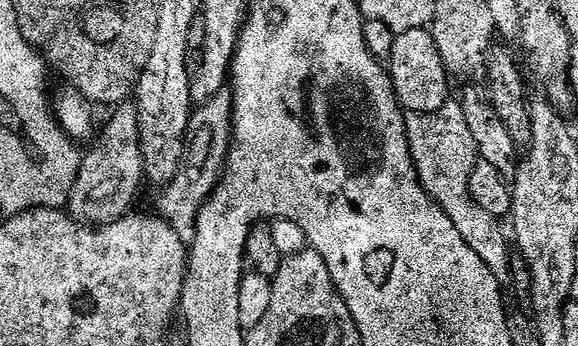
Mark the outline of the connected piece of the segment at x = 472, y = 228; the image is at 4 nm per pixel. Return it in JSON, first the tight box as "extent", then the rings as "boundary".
{"extent":[407,100,512,284],"boundary":[[[449,100],[439,110],[432,114],[408,113],[407,139],[413,156],[413,164],[419,173],[419,182],[425,188],[427,195],[435,201],[449,216],[461,232],[461,240],[485,260],[489,272],[497,276],[500,284],[510,280],[510,260],[512,255],[507,252],[509,238],[499,231],[500,223],[485,208],[481,208],[471,199],[469,180],[473,176],[473,168],[479,158],[473,135],[469,132],[468,121],[465,120],[463,103],[459,100]]]}

